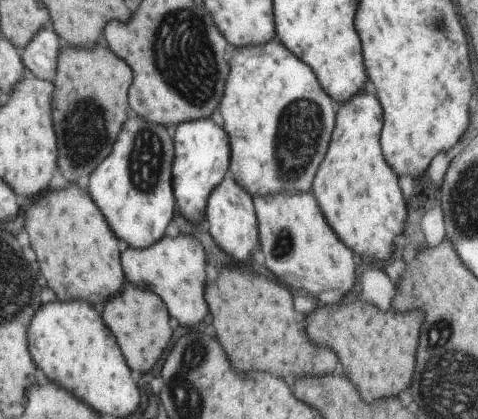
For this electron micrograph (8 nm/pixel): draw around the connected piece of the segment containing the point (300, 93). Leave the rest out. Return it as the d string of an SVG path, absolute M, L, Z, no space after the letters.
M278 38L266 43L265 45L256 45L253 47L238 47L231 55L233 71L229 76L229 83L223 100L222 114L225 120L224 128L232 137L233 148L233 164L230 170L231 174L240 182L240 184L255 197L267 197L268 195L283 194L286 196L298 195L300 192L308 192L312 188L312 180L316 176L316 170L320 166L320 162L324 160L324 154L328 150L328 142L330 142L330 134L334 130L334 118L336 118L336 108L340 104L332 102L331 96L324 92L318 76L315 72L296 54L291 53L289 49L282 44Z

